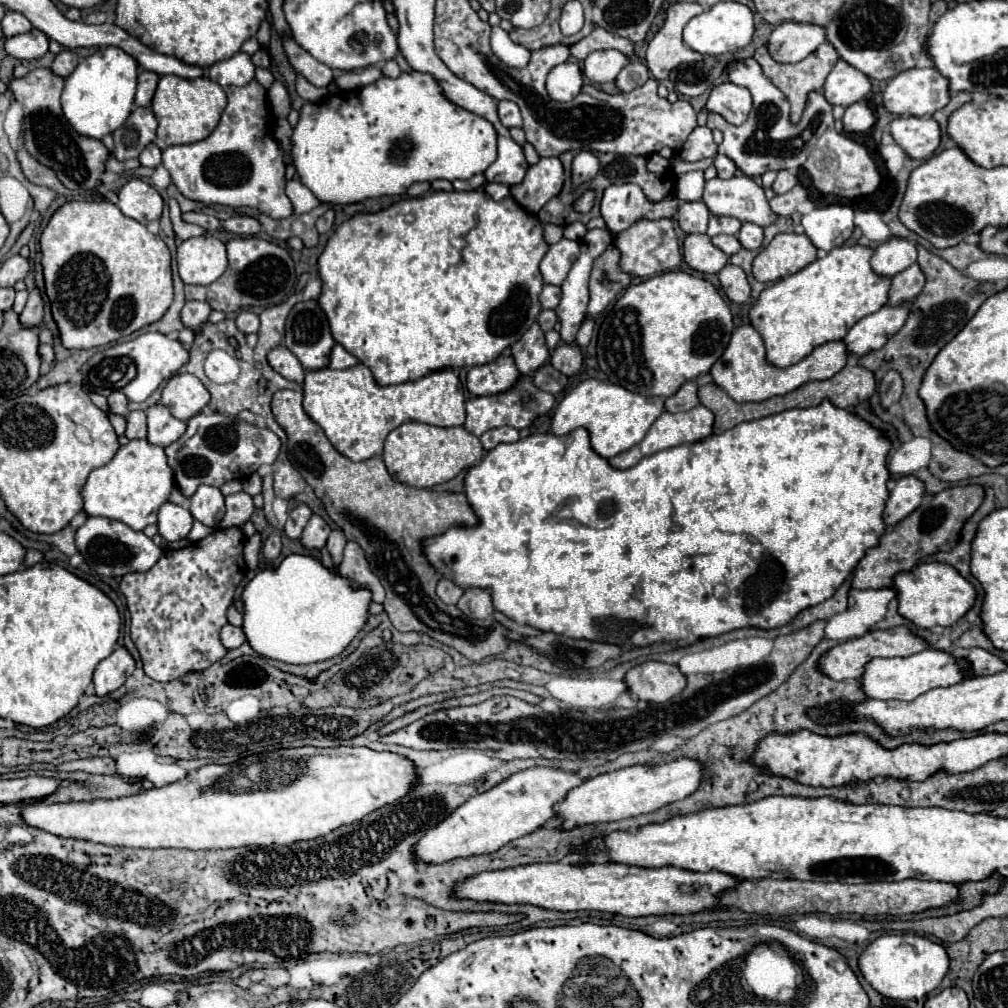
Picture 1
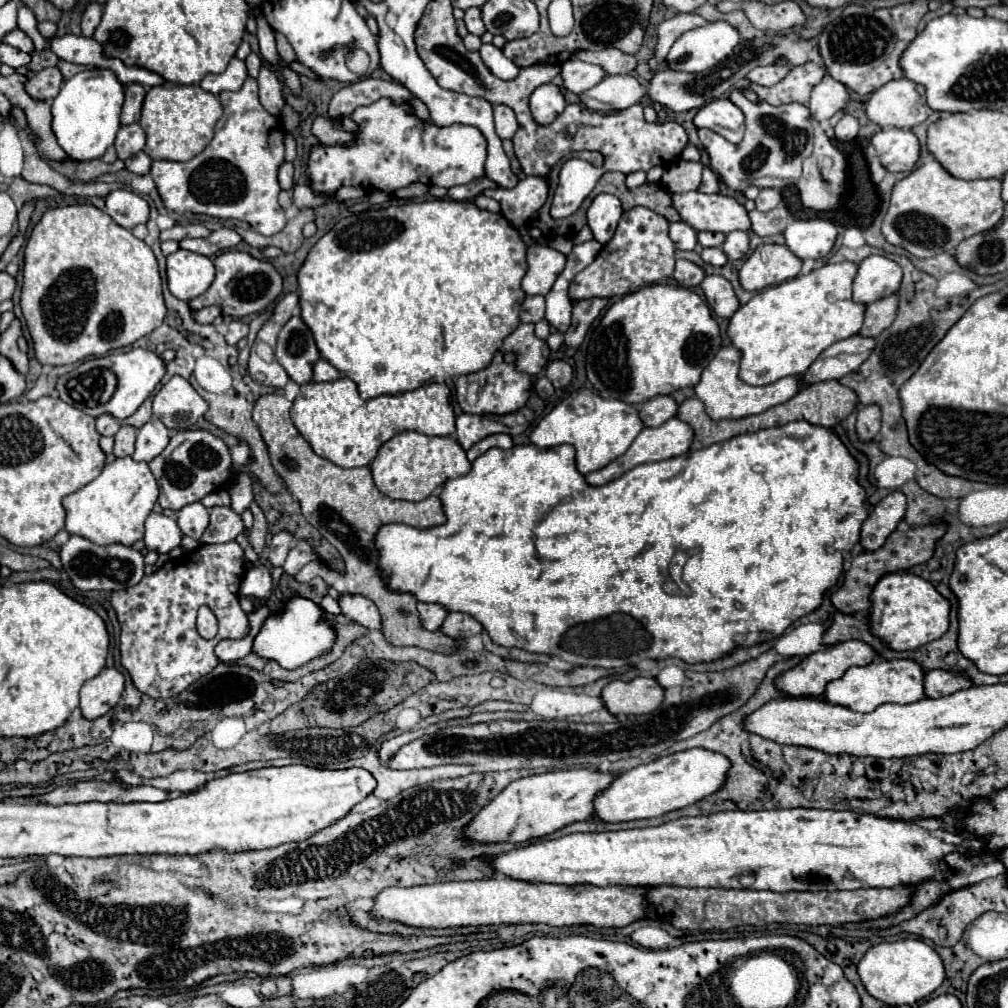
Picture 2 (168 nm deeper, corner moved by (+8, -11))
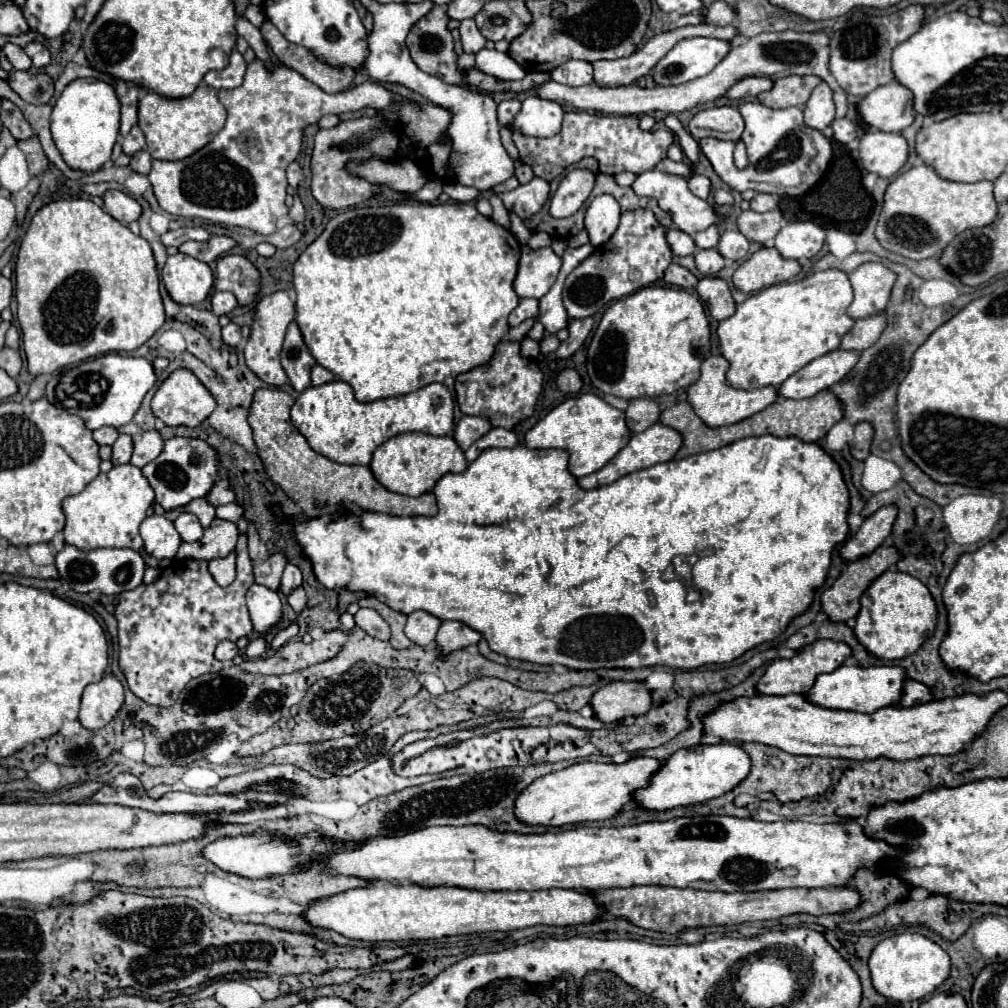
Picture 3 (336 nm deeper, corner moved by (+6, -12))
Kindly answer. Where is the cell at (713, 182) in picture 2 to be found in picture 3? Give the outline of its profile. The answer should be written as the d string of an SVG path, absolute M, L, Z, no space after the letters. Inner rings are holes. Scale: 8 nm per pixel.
M692 175L690 181L688 181L688 189L700 197L700 199L706 199L710 195L710 179L704 177L704 175Z

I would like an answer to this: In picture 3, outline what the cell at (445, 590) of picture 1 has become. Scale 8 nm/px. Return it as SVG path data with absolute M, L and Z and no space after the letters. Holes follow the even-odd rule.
M414 611L408 615L404 633L414 645L430 645L434 643L438 627L440 627L440 619L436 619L434 615L426 611Z

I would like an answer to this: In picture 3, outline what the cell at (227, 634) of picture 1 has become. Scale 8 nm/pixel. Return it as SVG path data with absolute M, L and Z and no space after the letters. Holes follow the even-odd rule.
M220 641L220 643L216 645L214 657L216 657L218 661L232 661L236 655L238 655L236 643L232 643L232 641Z

